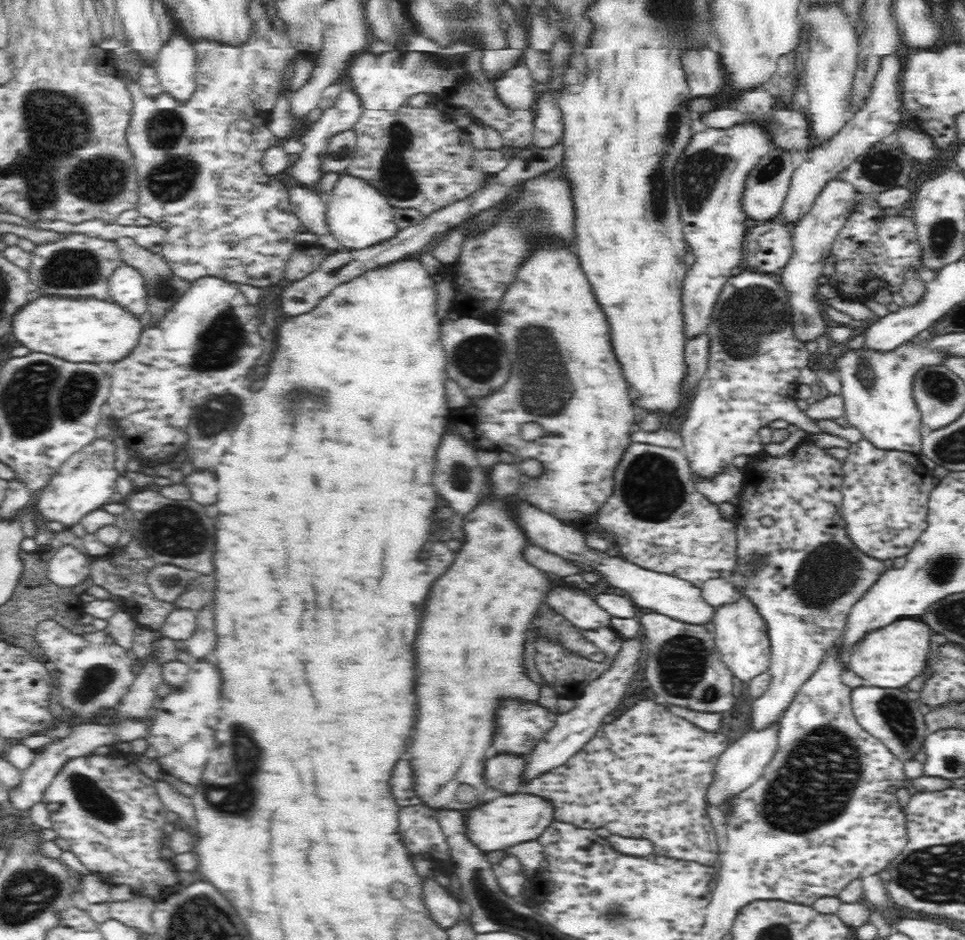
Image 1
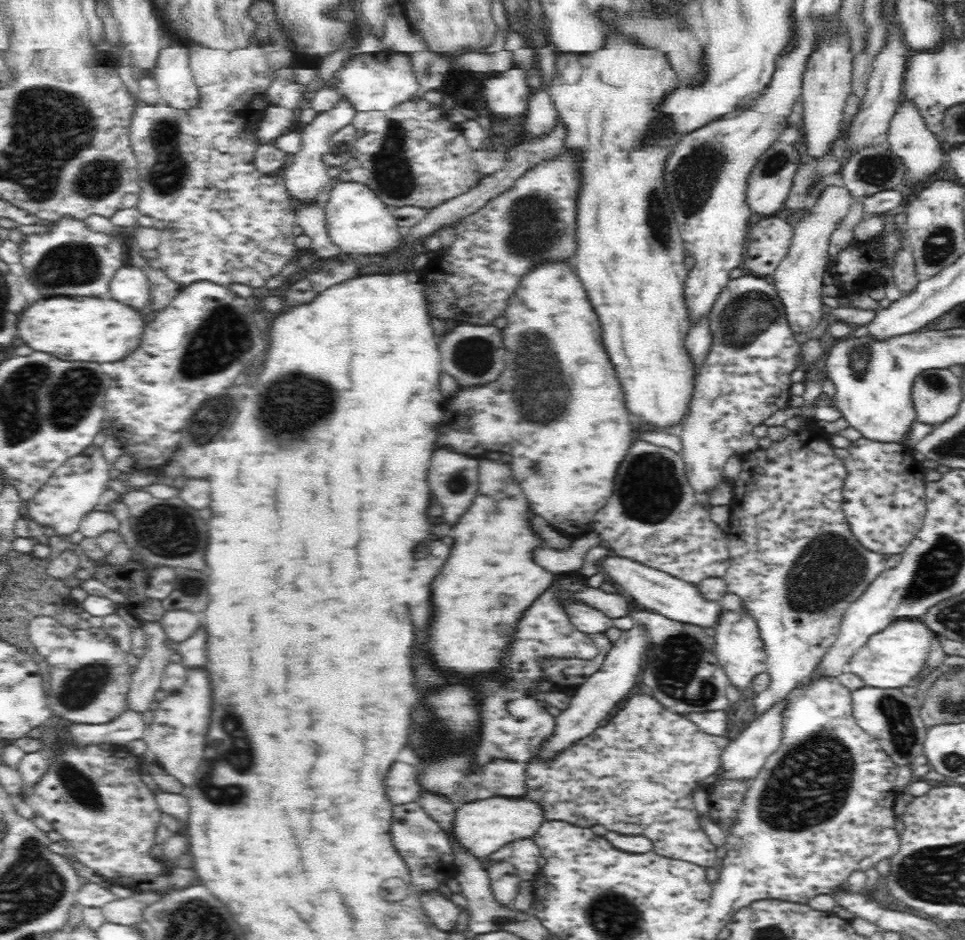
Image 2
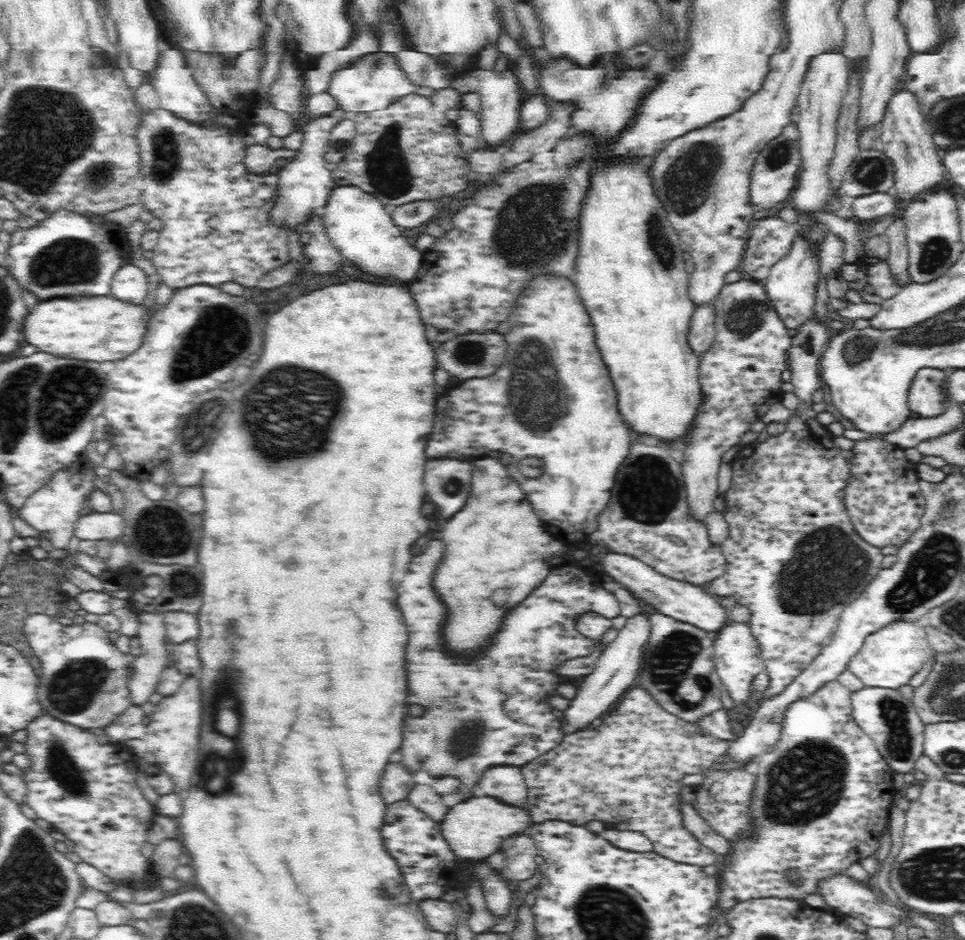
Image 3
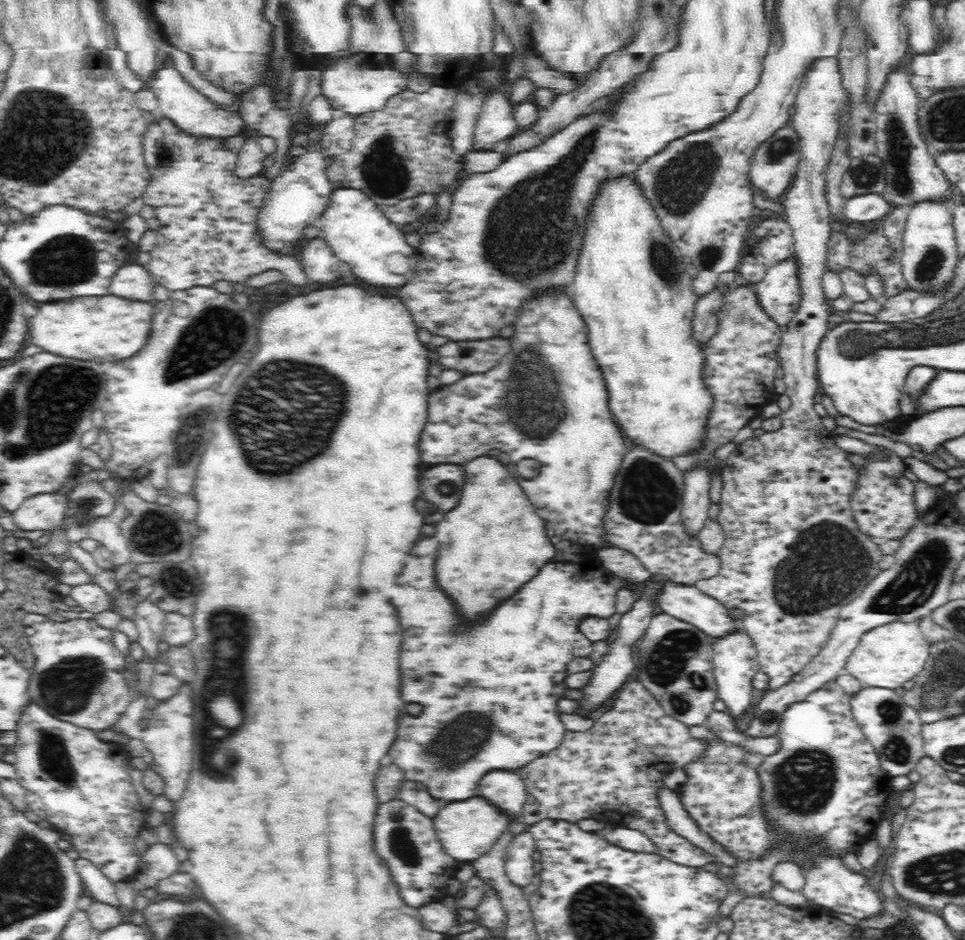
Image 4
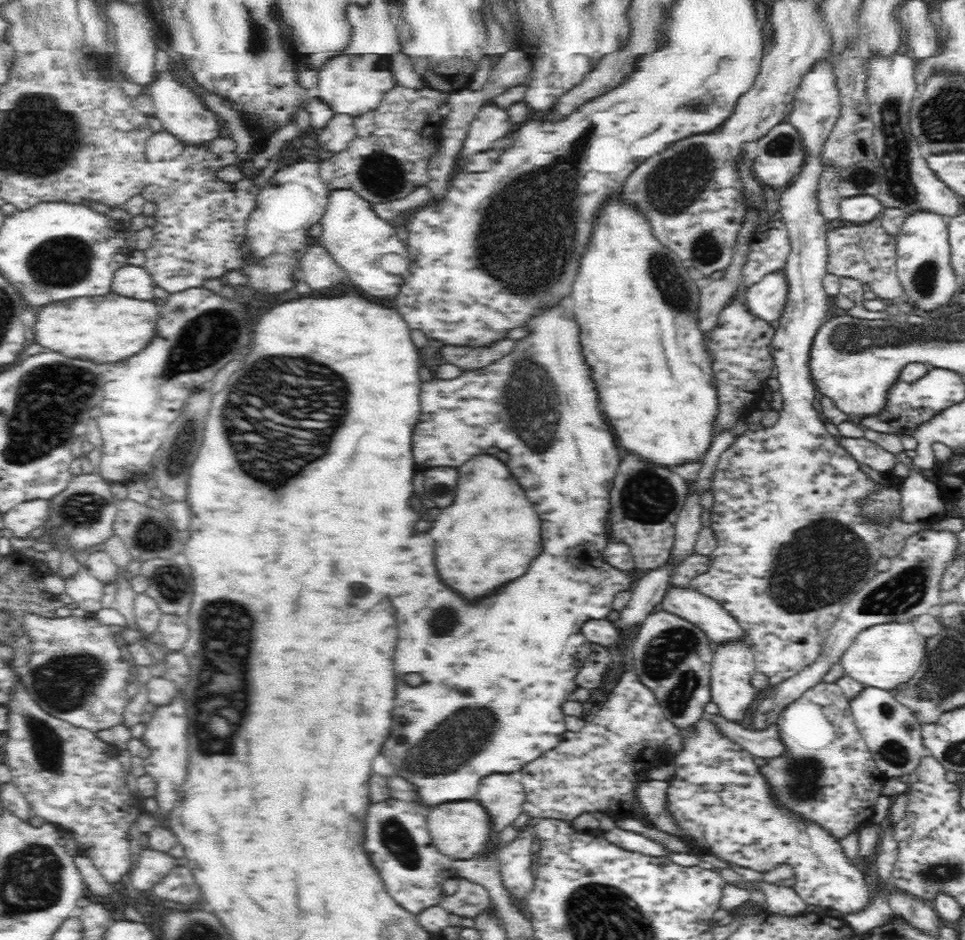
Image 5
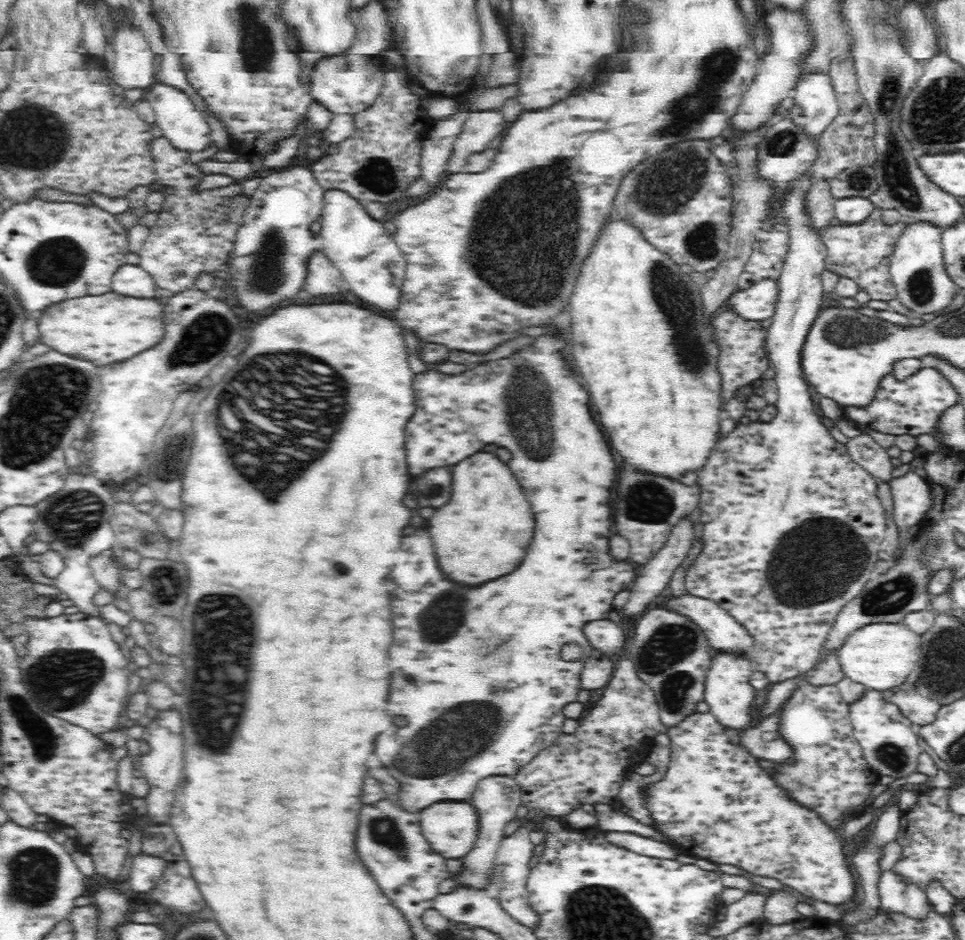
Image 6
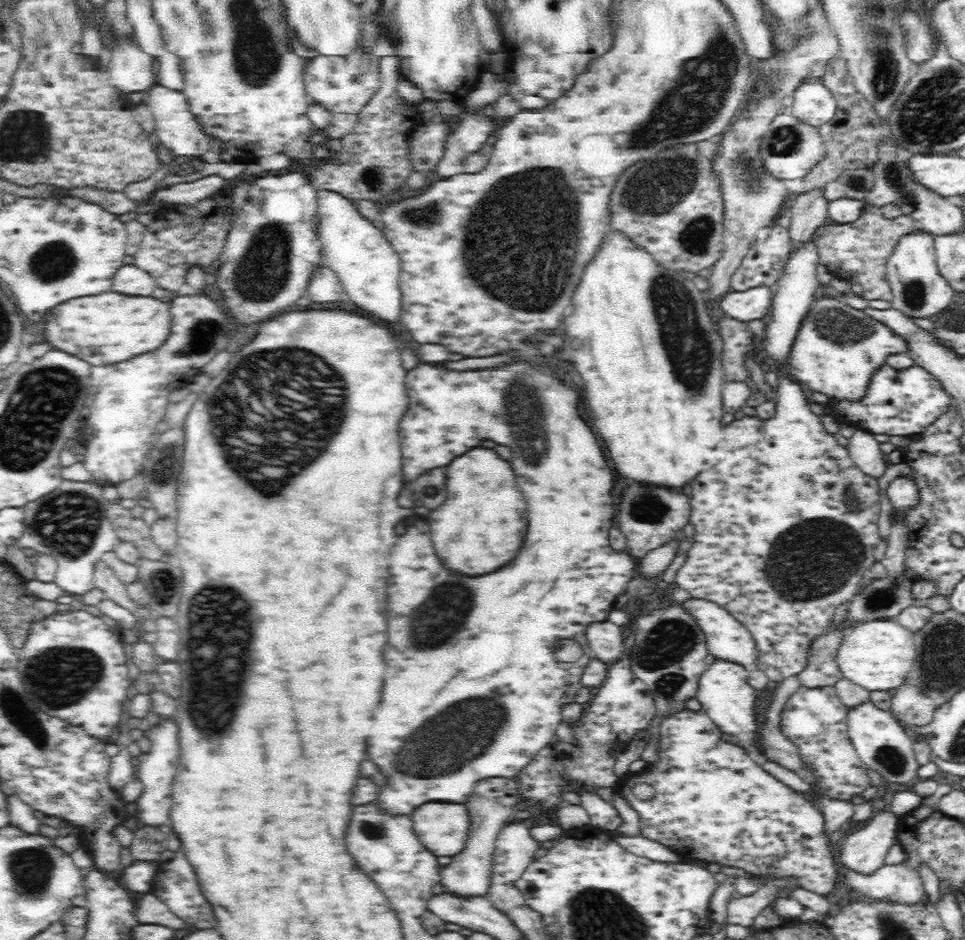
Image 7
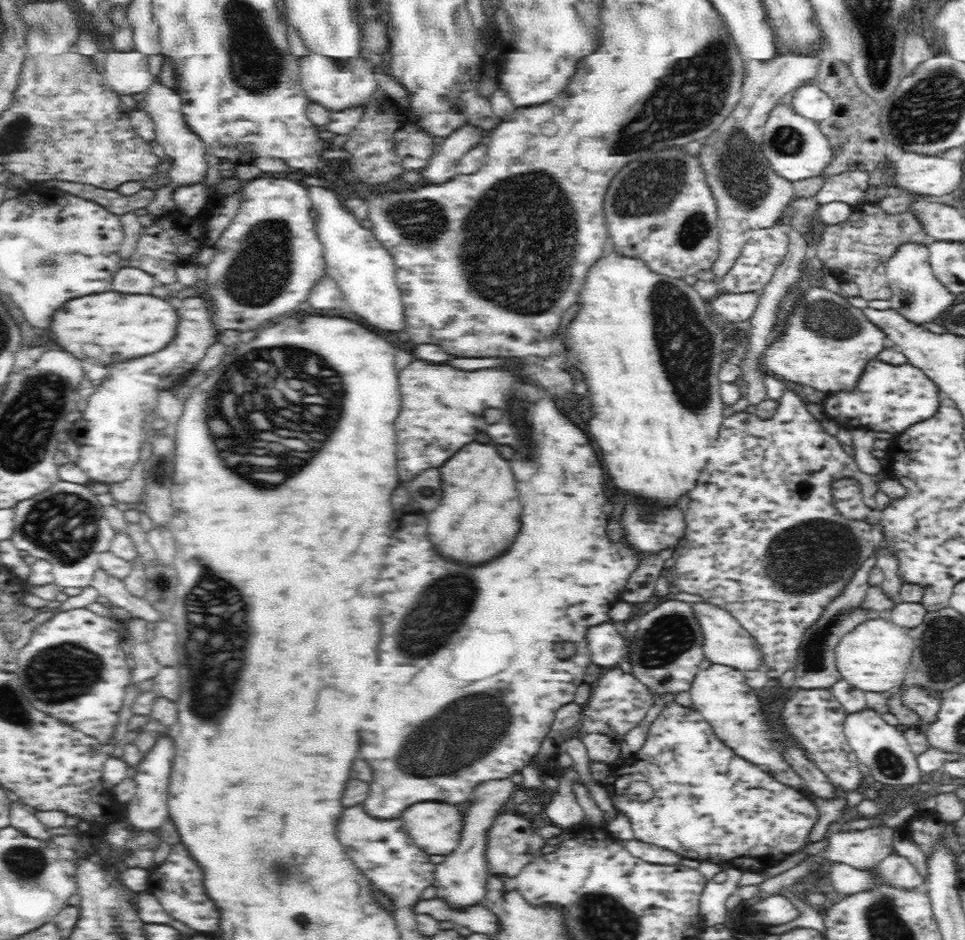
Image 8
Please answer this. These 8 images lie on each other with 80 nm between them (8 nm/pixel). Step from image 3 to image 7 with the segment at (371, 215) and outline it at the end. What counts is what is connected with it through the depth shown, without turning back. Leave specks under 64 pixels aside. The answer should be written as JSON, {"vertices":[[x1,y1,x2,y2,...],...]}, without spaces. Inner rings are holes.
{"vertices":[[317,189,317,233,320,237,324,252,324,267,336,273,336,277,342,283,344,292,348,294,350,302,356,306,358,312,368,312,364,314,366,318,372,318,378,324,398,324,400,322,400,289,398,288,398,272,400,272,400,261,391,244,383,237,382,231,368,220,362,218,350,199,342,196,338,192]]}

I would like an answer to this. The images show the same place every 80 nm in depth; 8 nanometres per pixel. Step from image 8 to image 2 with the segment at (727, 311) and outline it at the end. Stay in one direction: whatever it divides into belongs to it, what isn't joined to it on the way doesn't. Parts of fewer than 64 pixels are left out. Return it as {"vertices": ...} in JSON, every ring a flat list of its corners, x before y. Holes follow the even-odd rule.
{"vertices":[[830,185,822,192,816,203,809,205,809,212,794,224,794,232,788,254,774,269,769,280,774,286,776,297,794,334,810,334,826,312,822,300,824,272,830,269,828,248,830,236,848,214,851,194,843,186]]}

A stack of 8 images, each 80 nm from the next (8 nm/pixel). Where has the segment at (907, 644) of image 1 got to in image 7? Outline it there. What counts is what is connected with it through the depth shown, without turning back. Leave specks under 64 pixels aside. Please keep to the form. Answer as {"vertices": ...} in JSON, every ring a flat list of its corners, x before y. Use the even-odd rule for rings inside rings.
{"vertices":[[892,619,862,621,844,631,837,650,836,662,844,679,869,690,898,688,917,655,916,643,911,630]]}

